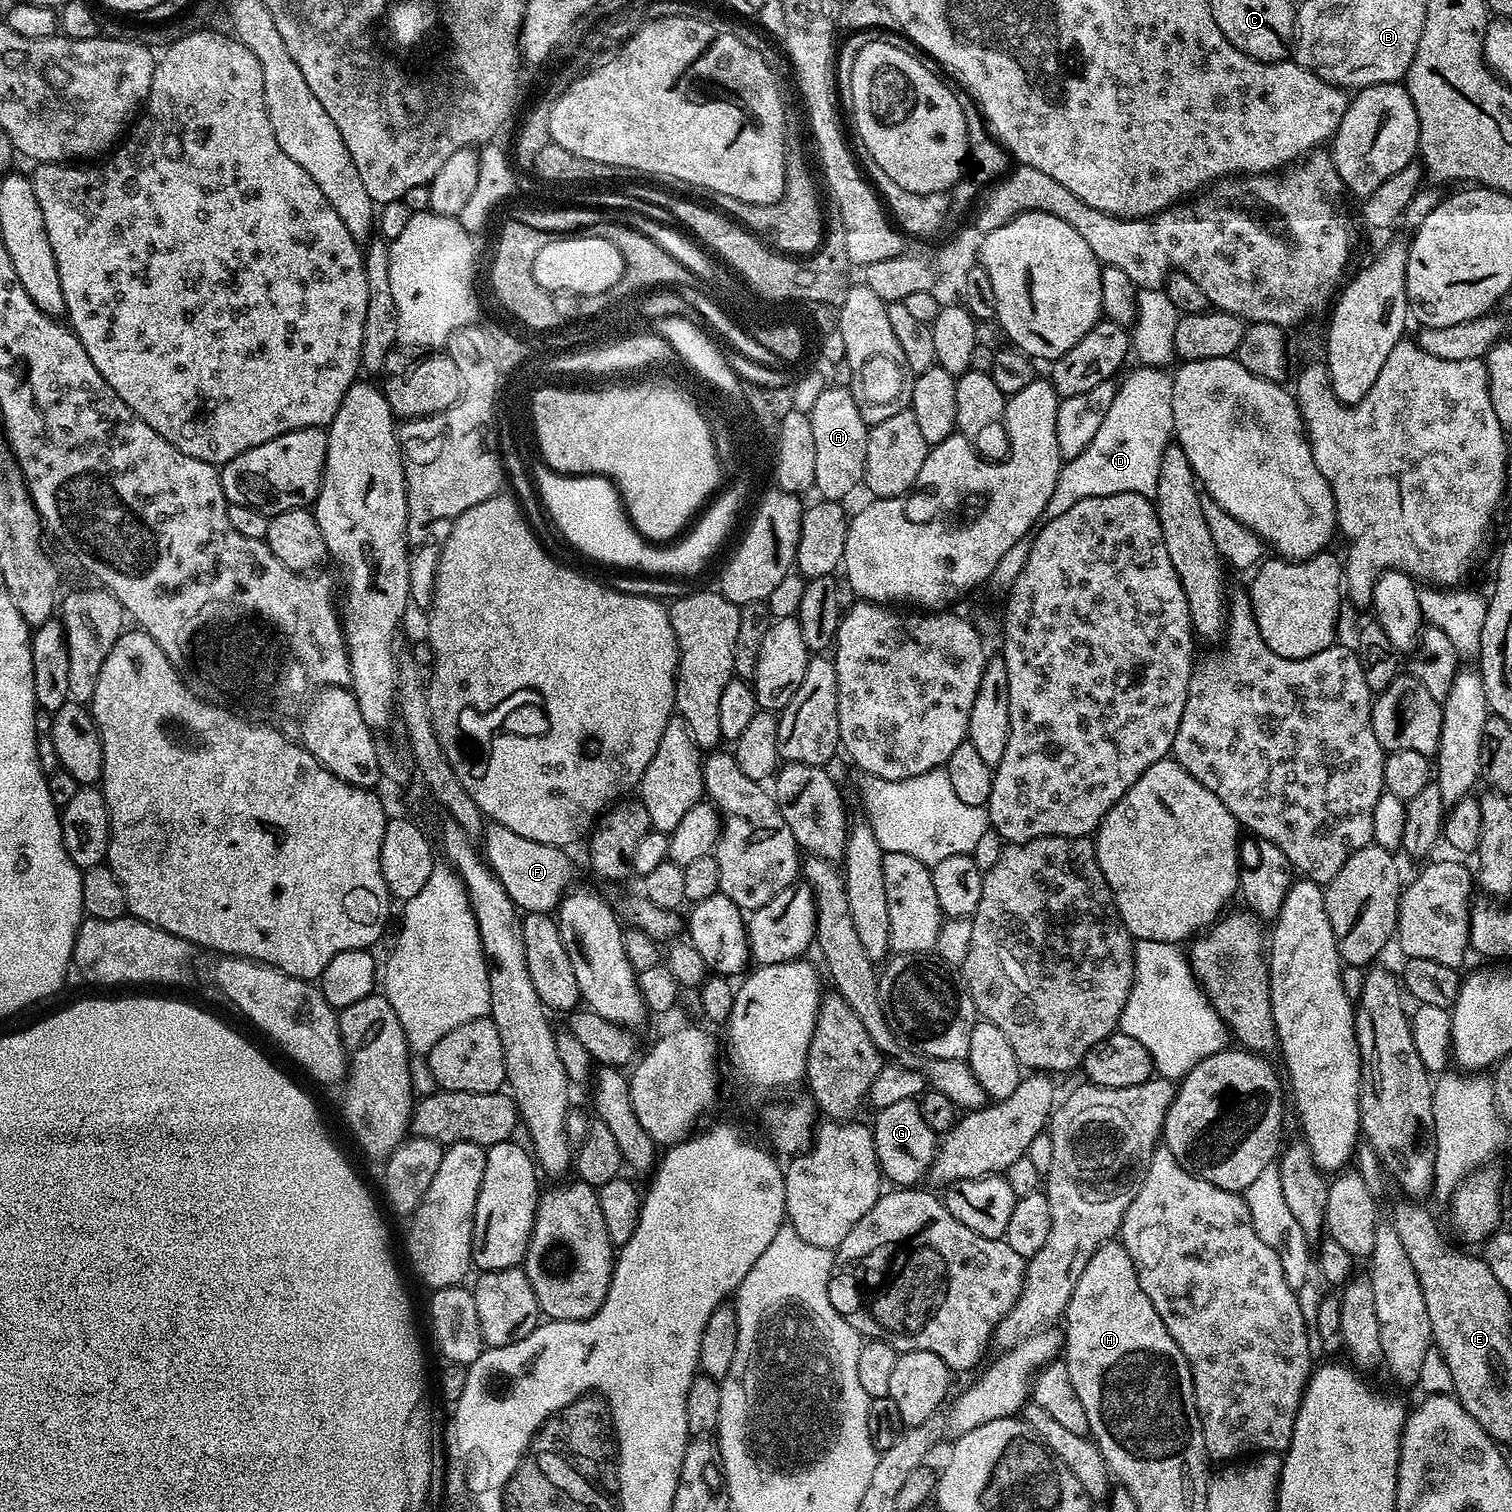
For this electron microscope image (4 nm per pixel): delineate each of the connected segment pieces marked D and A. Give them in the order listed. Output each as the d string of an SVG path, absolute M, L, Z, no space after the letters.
M1160 368L1134 369L1124 381L1119 381L1110 410L1094 440L1082 454L1061 467L1058 486L1054 486L1054 494L1050 494L1044 516L1058 516L1084 498L1102 498L1108 494L1127 492L1155 497L1162 454L1173 436L1172 376Z
M828 386L822 394L818 394L818 402L814 402L810 413L814 426L814 482L815 491L825 500L843 501L864 482L864 467L866 466L866 438L869 424L863 420L855 406L854 398L849 389L844 386Z

